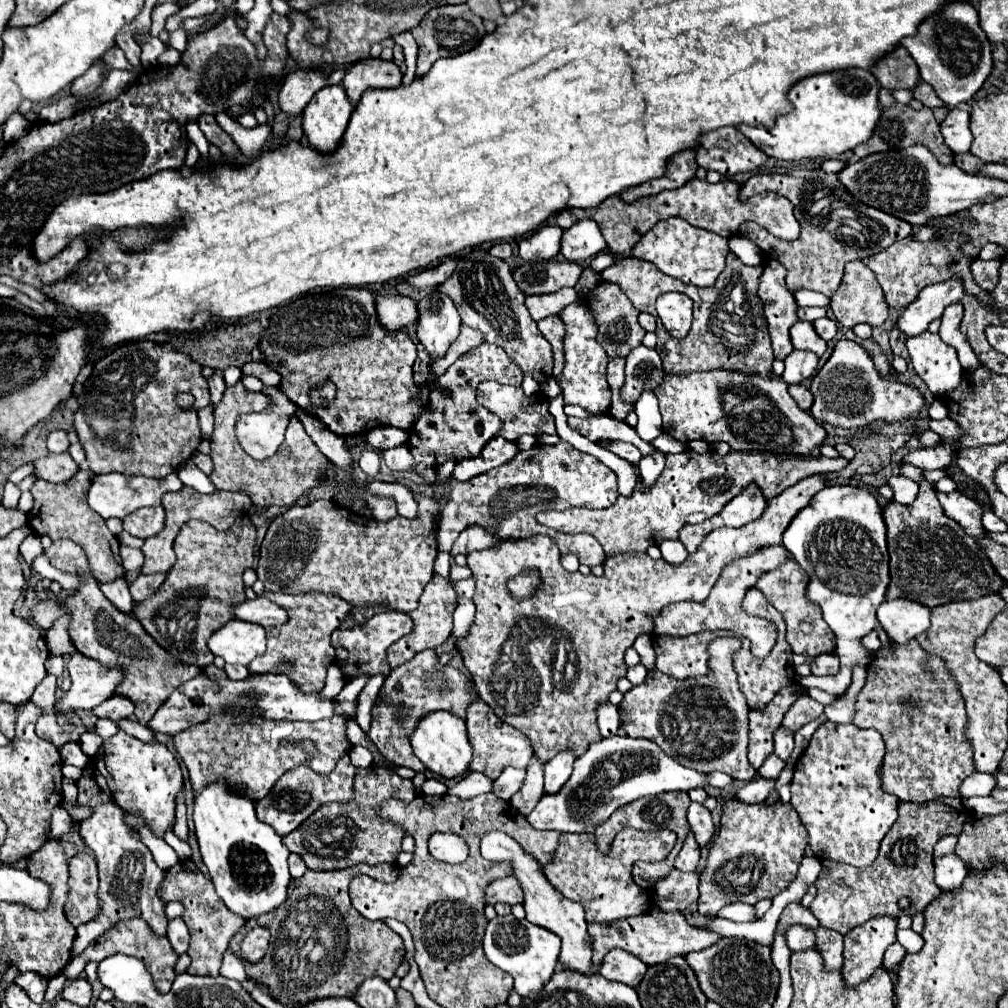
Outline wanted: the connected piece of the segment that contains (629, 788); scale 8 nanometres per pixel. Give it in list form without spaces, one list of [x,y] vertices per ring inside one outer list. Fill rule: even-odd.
[[[615,735],[615,737],[601,739],[593,745],[589,745],[587,753],[575,761],[573,775],[561,787],[561,791],[555,795],[543,795],[543,799],[529,813],[527,819],[539,831],[555,829],[561,833],[593,833],[601,823],[605,823],[611,817],[613,811],[617,811],[619,807],[623,807],[635,799],[641,799],[647,795],[659,795],[665,791],[689,791],[691,787],[705,787],[705,785],[707,785],[705,773],[697,773],[693,769],[679,765],[673,757],[667,757],[661,751],[661,747],[657,747],[657,743],[653,743],[649,739],[633,739],[633,737]]]

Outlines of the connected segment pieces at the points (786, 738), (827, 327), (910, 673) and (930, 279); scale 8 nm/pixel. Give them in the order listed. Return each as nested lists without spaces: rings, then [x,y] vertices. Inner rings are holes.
[[[781,725],[773,733],[773,741],[775,741],[775,755],[779,755],[781,759],[787,759],[793,751],[793,731]]]
[[[829,317],[817,319],[817,321],[813,323],[813,327],[815,327],[815,331],[817,331],[827,343],[829,343],[829,341],[835,337],[835,333],[837,333],[837,325],[835,325],[835,321],[829,319]]]
[[[913,639],[907,645],[889,645],[881,647],[879,657],[867,667],[867,681],[857,695],[855,703],[855,717],[853,725],[861,729],[875,729],[883,735],[885,741],[885,763],[881,765],[881,781],[883,789],[887,793],[897,795],[899,801],[913,801],[923,803],[937,797],[959,797],[959,787],[965,777],[973,775],[973,747],[969,743],[961,743],[965,731],[965,709],[961,693],[957,691],[957,683],[949,677],[949,671],[945,669],[943,661],[939,657],[933,657],[921,649],[921,645]],[[927,661],[935,675],[929,675],[921,663]],[[905,697],[911,701],[909,713],[905,713]]]
[[[953,233],[951,237],[943,237],[943,239],[935,239],[935,241],[927,241],[927,243],[921,243],[913,235],[909,235],[909,237],[893,243],[885,251],[881,251],[877,255],[871,255],[871,257],[865,257],[863,263],[875,273],[889,307],[905,309],[909,303],[913,303],[917,299],[917,293],[923,287],[933,285],[933,283],[941,283],[941,281],[949,281],[953,277],[961,277],[961,281],[965,281],[965,293],[983,301],[985,307],[995,309],[991,293],[981,291],[981,287],[973,281],[973,275],[971,275],[971,269],[969,269],[973,259],[965,257],[961,253],[961,245],[965,241],[969,241],[969,237],[965,237],[961,233]]]

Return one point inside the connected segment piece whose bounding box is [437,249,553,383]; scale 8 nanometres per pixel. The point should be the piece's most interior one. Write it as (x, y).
(482, 287)

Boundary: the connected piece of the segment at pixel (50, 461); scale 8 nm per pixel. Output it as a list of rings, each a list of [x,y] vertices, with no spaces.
[[[59,453],[59,455],[47,455],[43,459],[33,461],[35,471],[33,475],[37,479],[45,479],[49,483],[65,483],[69,481],[75,471],[79,469],[77,463],[71,459],[69,453]]]

